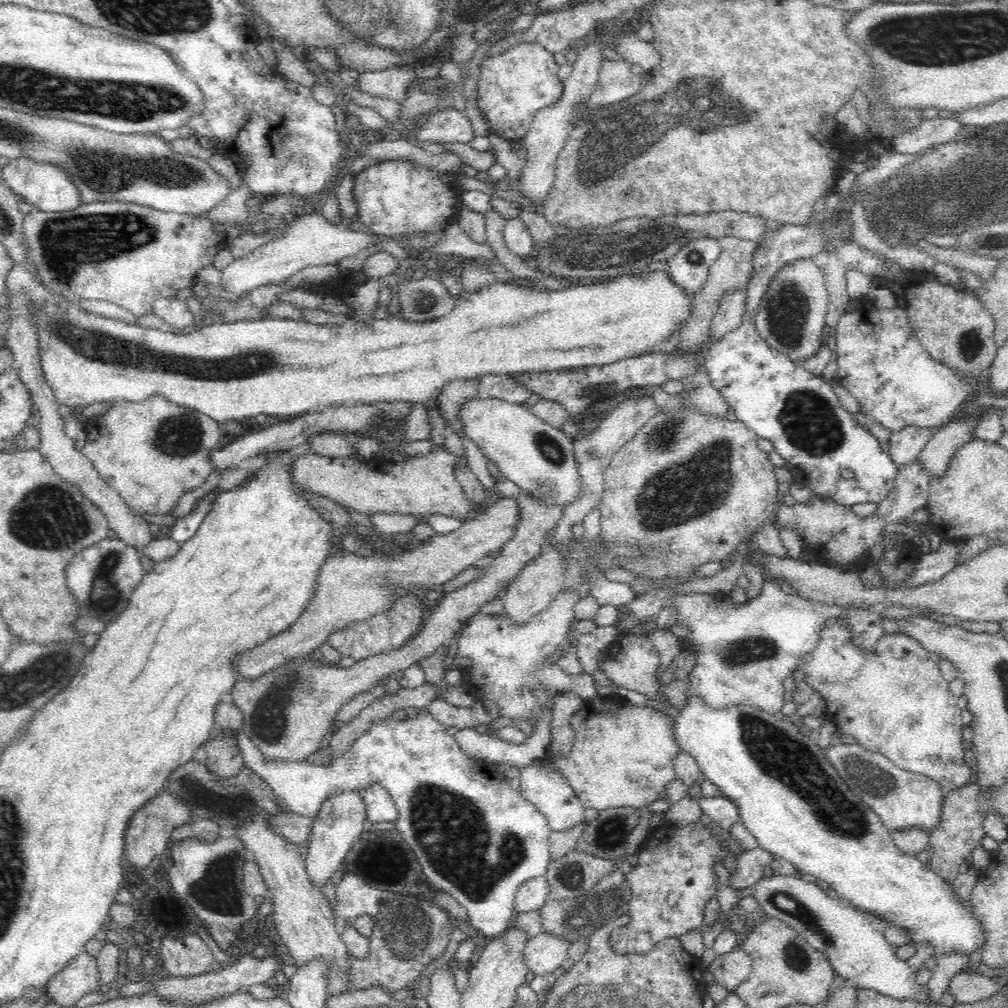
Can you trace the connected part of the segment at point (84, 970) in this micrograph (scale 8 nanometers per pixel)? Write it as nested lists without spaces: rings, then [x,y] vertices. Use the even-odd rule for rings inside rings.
[[[86,952],[76,955],[66,967],[48,979],[44,990],[62,1007],[75,1005],[88,992],[100,991],[97,958]]]

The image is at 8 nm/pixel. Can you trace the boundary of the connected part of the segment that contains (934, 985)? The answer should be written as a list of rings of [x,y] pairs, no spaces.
[[[963,952],[936,956],[936,966],[934,966],[932,976],[927,984],[927,993],[930,1000],[933,1000],[934,1003],[940,1003],[944,992],[949,987],[950,979],[969,966],[970,960],[968,958],[969,956],[963,954]]]

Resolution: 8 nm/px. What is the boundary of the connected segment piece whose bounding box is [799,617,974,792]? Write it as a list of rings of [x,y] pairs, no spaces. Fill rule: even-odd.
[[[845,617],[839,620],[830,619],[825,622],[825,626],[821,630],[819,644],[800,660],[799,669],[803,671],[803,675],[806,675],[805,680],[808,686],[812,686],[812,688],[814,688],[815,691],[818,691],[826,701],[827,710],[825,717],[830,718],[838,725],[838,735],[850,735],[856,739],[856,743],[862,746],[862,748],[869,750],[870,752],[879,752],[880,754],[883,754],[898,768],[926,775],[929,779],[936,780],[937,783],[940,783],[940,787],[942,787],[945,792],[956,790],[956,788],[960,788],[970,783],[974,764],[967,763],[966,760],[964,760],[964,751],[967,746],[962,735],[962,729],[965,726],[962,726],[961,710],[957,707],[958,697],[954,696],[948,688],[950,682],[942,677],[937,659],[916,640],[913,640],[908,635],[902,635],[901,633],[885,634],[885,636],[881,637],[875,650],[872,653],[868,653],[868,651],[864,651],[862,648],[855,646],[854,637],[851,635],[851,628]]]

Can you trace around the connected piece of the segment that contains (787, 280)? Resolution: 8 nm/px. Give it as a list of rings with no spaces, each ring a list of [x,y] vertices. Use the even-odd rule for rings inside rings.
[[[812,259],[796,260],[772,279],[758,312],[755,327],[759,335],[774,349],[785,354],[790,360],[802,364],[816,356],[822,346],[822,330],[828,314],[828,291],[825,271]]]

